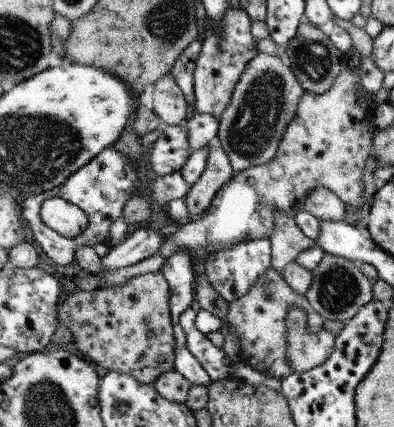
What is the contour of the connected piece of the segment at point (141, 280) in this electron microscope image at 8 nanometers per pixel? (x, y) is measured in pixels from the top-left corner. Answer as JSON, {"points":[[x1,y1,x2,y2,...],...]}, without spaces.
{"points":[[161,271,130,278,122,286,104,286,92,291,75,291,68,295,58,311,62,326,70,328,72,348,82,358,98,364,104,372,124,372,134,376,140,384,155,385,166,372,176,367,176,341,172,314,169,312,168,283]]}

